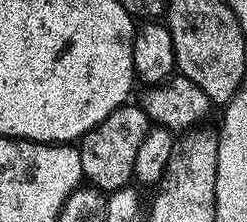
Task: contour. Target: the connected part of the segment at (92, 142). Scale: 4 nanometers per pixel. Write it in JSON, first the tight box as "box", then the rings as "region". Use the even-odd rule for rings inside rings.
{"box":[79,104,151,194],"region":[[[133,104],[120,105],[106,121],[91,130],[79,145],[85,172],[84,180],[106,194],[126,188],[134,180],[135,157],[139,155],[139,147],[151,128],[149,116],[145,114],[144,108],[140,104]]]}

